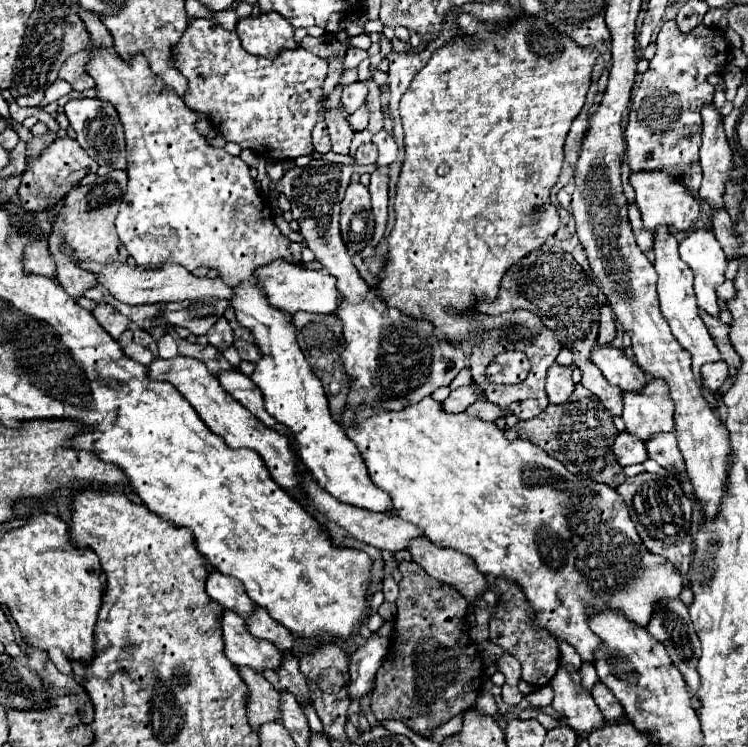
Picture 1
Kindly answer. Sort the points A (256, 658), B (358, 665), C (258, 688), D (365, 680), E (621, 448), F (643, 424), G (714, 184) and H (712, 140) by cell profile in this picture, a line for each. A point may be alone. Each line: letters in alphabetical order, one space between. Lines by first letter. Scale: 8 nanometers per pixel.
A
B D
C
E
F
G H

